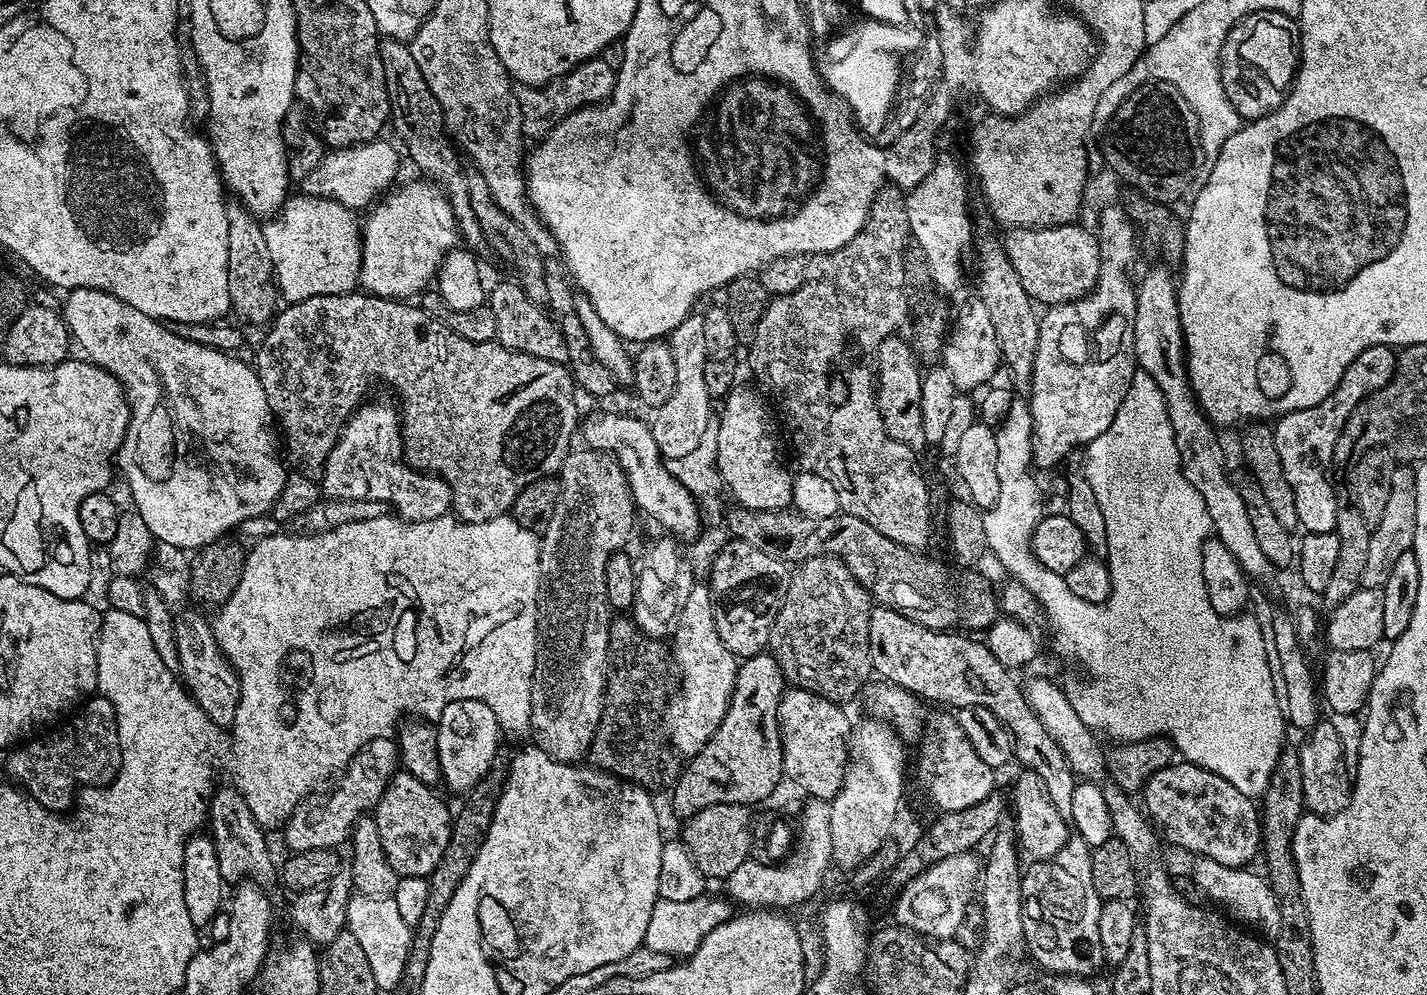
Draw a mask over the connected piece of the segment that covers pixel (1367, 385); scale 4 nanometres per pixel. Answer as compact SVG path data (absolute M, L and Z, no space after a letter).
M1387 344L1370 346L1366 350L1362 350L1362 354L1358 354L1358 358L1354 358L1354 362L1350 362L1350 366L1346 366L1346 374L1342 374L1342 383L1326 398L1322 398L1322 402L1318 402L1318 406L1306 406L1306 410L1287 412L1275 421L1272 437L1278 446L1278 458L1282 458L1282 470L1286 474L1286 482L1290 482L1290 487L1294 489L1294 500L1304 500L1304 517L1300 520L1300 528L1305 533L1330 532L1335 529L1336 495L1330 479L1334 446L1338 442L1350 414L1354 414L1354 406L1358 406L1358 402L1362 402L1365 396L1382 390L1382 386L1386 386L1386 382L1390 382L1396 369L1396 358L1397 353Z

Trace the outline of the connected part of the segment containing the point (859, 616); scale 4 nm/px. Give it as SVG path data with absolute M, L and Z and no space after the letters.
M825 554L823 556L810 556L806 560L799 561L799 563L791 569L788 578L786 598L782 602L782 610L778 610L778 618L774 618L774 626L770 630L768 648L770 649L771 655L776 657L787 679L795 682L799 687L806 688L809 692L815 692L816 695L827 700L835 700L837 702L852 700L859 694L860 687L862 687L864 683L866 683L865 685L869 683L868 676L871 677L873 675L872 663L870 662L870 614L872 613L873 607L874 601L871 595L853 578L847 566L837 557Z

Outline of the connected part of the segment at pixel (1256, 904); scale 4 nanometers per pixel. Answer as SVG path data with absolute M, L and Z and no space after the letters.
M1203 858L1197 859L1195 863L1196 865L1190 869L1190 875L1201 897L1209 896L1214 903L1221 904L1216 906L1223 909L1233 921L1241 925L1249 924L1244 926L1261 937L1274 938L1278 934L1278 902L1274 898L1272 887L1263 875L1255 876L1254 873L1248 872L1252 870L1247 867L1231 868Z

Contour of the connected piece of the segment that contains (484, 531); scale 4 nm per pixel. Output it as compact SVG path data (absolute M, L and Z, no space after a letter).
M389 514L346 522L344 526L329 532L319 532L314 537L285 532L278 533L276 540L268 536L250 548L250 554L244 557L242 578L234 594L230 594L226 603L219 605L217 612L220 613L214 616L218 646L240 678L240 701L234 722L230 725L231 783L244 795L250 813L264 830L279 829L285 825L295 808L324 784L323 780L331 781L344 771L352 756L371 739L391 737L404 717L436 722L450 702L477 700L494 710L494 718L500 723L501 733L520 736L531 729L532 674L538 643L540 585L536 578L536 568L540 564L540 555L536 553L536 540L532 540L528 532L520 532L510 514L473 524L467 524L452 514L433 520L409 521Z

